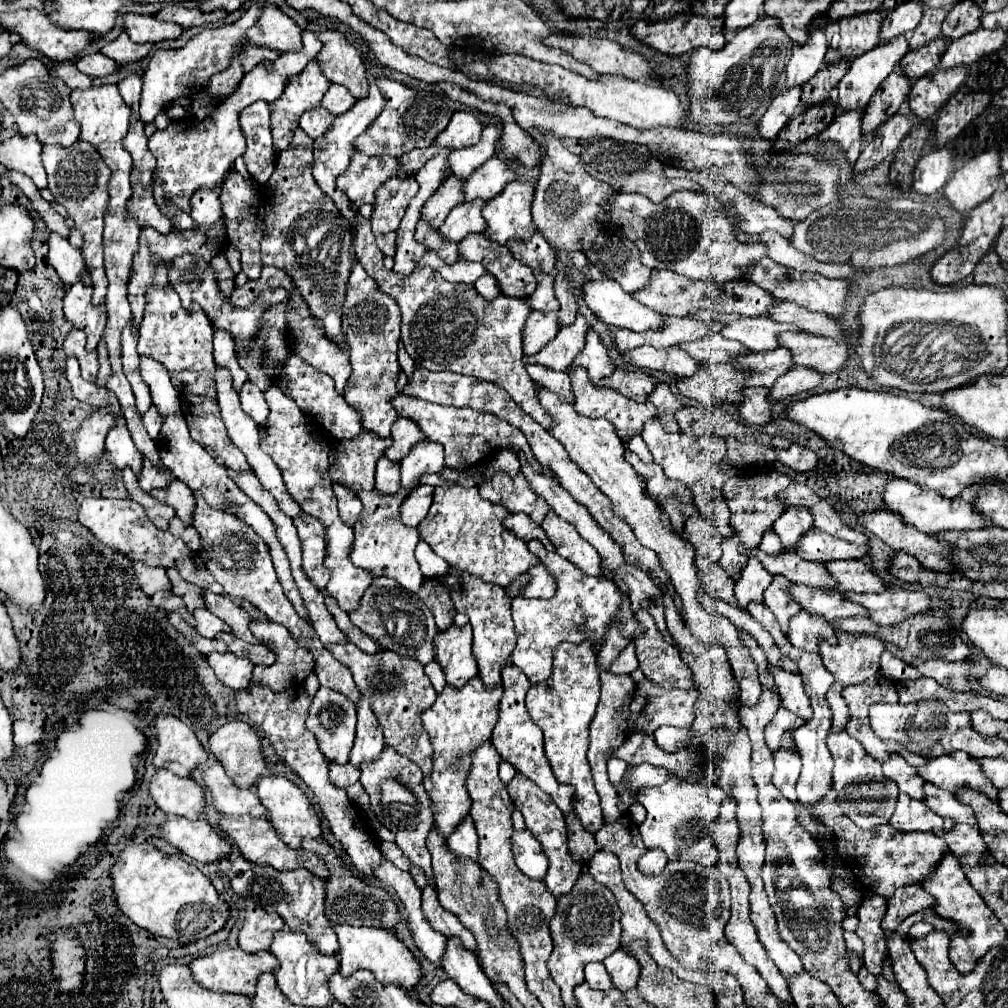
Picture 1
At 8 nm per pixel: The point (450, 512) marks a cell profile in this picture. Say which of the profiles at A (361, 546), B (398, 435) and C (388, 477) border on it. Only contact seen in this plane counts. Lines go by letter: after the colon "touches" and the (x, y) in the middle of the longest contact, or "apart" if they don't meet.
A: touches (418, 533)
B: apart
C: apart

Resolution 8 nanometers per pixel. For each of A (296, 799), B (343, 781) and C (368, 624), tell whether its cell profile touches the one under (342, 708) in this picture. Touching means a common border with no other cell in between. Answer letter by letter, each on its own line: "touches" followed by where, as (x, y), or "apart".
A: apart
B: touches (339, 763)
C: apart

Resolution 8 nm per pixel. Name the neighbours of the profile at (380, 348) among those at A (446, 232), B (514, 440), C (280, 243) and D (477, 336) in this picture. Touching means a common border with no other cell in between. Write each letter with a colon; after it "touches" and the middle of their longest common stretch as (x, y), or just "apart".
A: apart
B: touches (394, 406)
C: touches (344, 300)
D: touches (383, 292)

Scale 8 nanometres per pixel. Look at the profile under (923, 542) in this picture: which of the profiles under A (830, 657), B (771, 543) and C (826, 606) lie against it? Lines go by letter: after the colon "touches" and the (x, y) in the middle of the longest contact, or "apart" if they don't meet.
A: apart
B: apart
C: apart

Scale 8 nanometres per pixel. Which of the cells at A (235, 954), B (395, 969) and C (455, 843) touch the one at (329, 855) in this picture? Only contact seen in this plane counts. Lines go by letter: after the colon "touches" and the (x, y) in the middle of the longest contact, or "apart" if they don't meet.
A: apart
B: touches (364, 926)
C: apart

